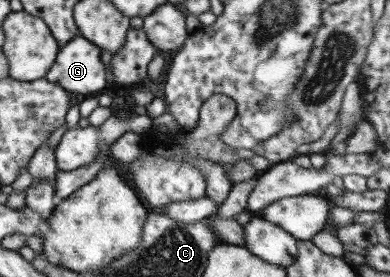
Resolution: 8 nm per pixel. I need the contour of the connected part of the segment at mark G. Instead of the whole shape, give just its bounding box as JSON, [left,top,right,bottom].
[44,37,105,96]

